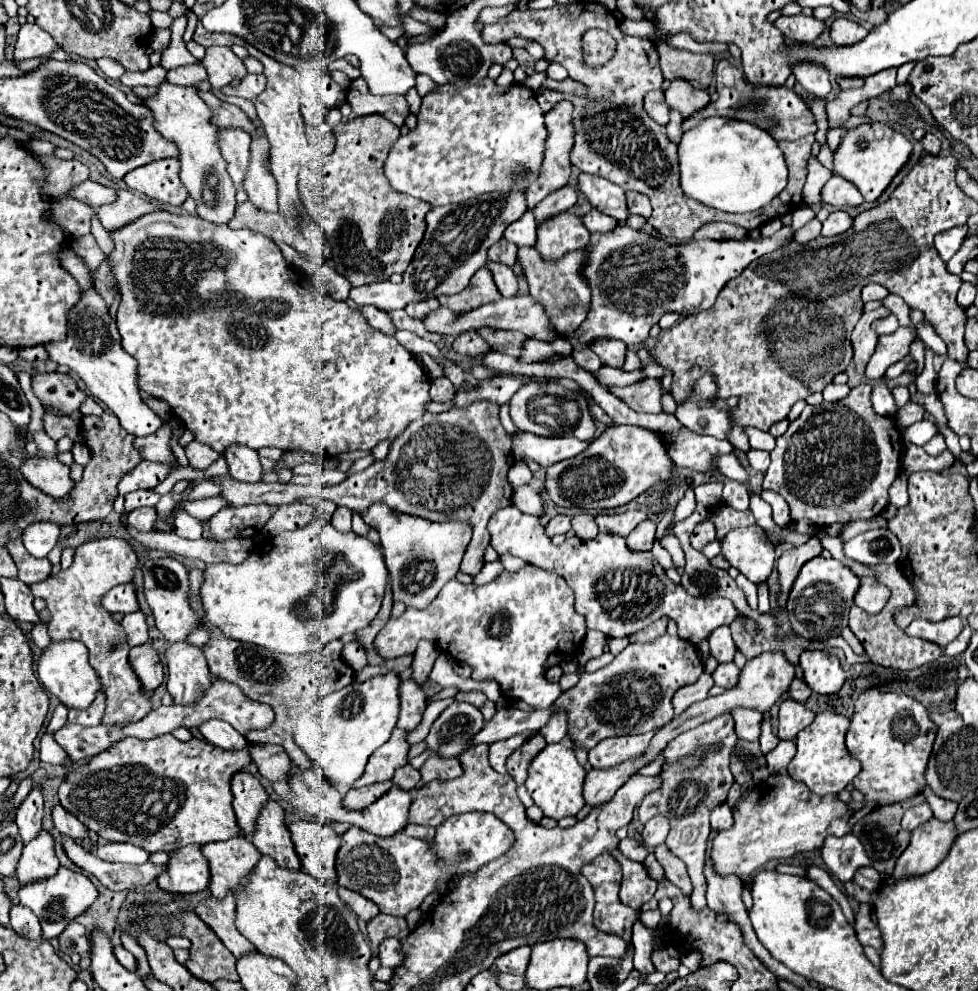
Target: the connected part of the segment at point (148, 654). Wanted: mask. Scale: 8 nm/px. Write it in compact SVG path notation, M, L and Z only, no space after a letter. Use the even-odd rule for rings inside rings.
M150 644L134 646L130 650L130 664L136 668L140 682L144 684L144 692L154 692L164 680L164 666L160 662L158 652Z

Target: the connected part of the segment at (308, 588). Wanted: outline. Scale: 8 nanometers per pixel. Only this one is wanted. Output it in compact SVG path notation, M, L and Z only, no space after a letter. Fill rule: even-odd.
M314 518L304 528L282 532L270 538L268 542L260 544L240 564L224 564L224 562L208 564L204 570L204 582L200 586L200 598L208 624L216 626L226 638L252 642L282 654L302 654L302 652L320 652L328 642L338 640L348 632L358 632L366 628L380 610L386 582L388 582L388 570L378 546L374 546L370 540L354 532L342 534L334 530L332 524ZM326 552L340 554L346 560L348 568L356 572L354 580L342 582L338 586L330 610L324 610L324 604L316 596L322 580L322 574L318 572L318 562Z

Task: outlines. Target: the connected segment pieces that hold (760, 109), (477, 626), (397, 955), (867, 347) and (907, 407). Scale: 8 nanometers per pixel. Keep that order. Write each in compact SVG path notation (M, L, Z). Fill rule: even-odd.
M722 60L716 66L716 92L718 100L708 104L698 116L702 120L712 118L712 116L722 116L722 118L734 118L734 120L744 120L752 122L758 128L766 130L774 140L798 140L806 134L816 134L818 126L814 120L814 114L808 110L806 102L794 92L794 88L786 86L754 86L744 80L744 74L738 68L726 68L722 70Z
M528 564L518 572L502 570L492 582L484 586L464 586L458 580L450 580L440 590L436 604L430 604L424 610L406 608L402 616L390 618L384 630L380 630L380 634L376 636L376 652L384 660L398 658L402 654L414 654L420 640L430 640L454 660L468 664L476 682L498 682L504 698L522 700L534 708L550 708L560 698L562 690L558 684L546 680L542 666L552 652L576 654L580 644L584 642L586 632L586 618L574 610L574 592L568 588L566 580L558 574Z
M388 938L388 940L384 940L384 942L380 944L380 954L378 954L378 956L380 956L382 966L398 968L398 966L402 966L406 952L404 952L400 940L396 940L396 938Z
M884 306L876 308L876 310L872 310L872 312L864 312L862 318L860 318L860 322L858 322L856 328L854 328L852 346L854 346L854 362L856 362L856 370L858 370L858 372L864 372L870 356L872 356L874 350L876 350L878 334L874 332L872 322L884 318L886 314L890 314L890 310L884 308Z
M904 404L896 414L896 420L902 426L910 426L922 418L924 418L924 408L920 404Z

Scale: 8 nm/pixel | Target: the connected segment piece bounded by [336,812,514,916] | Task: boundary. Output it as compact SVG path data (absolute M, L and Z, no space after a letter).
M468 812L446 820L436 830L434 852L426 842L402 832L390 838L380 838L350 826L342 836L342 846L336 858L338 886L360 892L368 900L376 902L384 914L406 916L410 910L416 910L430 892L439 890L441 895L447 894L460 876L476 872L482 864L502 856L512 844L512 830L486 812Z

